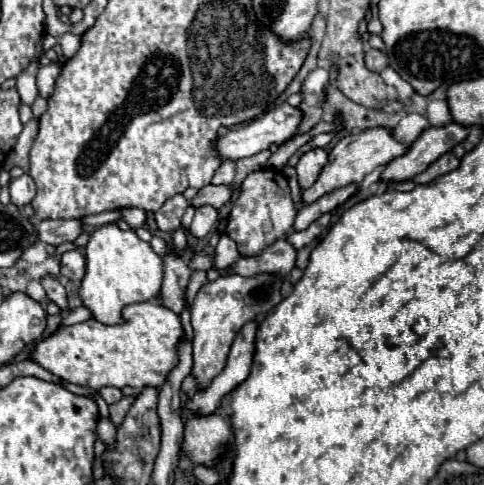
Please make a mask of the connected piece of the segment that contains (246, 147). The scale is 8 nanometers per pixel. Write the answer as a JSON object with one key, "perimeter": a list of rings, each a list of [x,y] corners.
{"perimeter":[[[282,103],[282,105],[276,105],[274,109],[270,109],[268,113],[264,113],[260,119],[240,127],[240,129],[230,129],[224,137],[218,137],[218,143],[216,143],[216,151],[222,159],[242,159],[242,157],[252,157],[264,149],[268,149],[272,143],[276,145],[282,145],[286,143],[290,137],[294,137],[298,133],[298,127],[302,123],[302,117],[304,113],[298,109],[298,107],[292,107],[288,103]]]}

